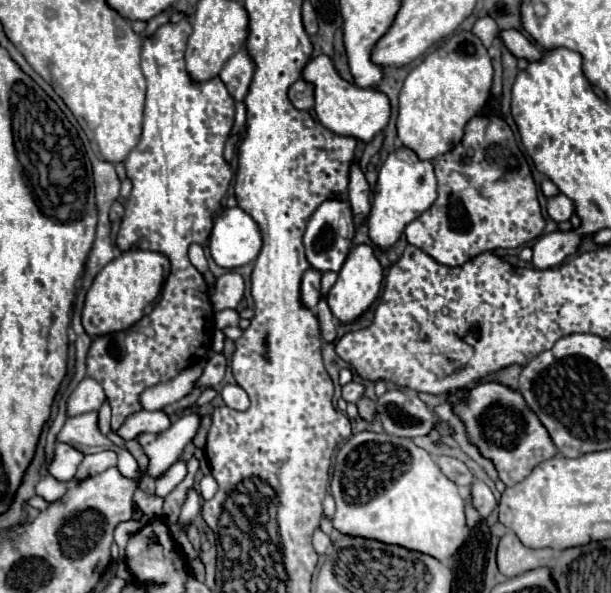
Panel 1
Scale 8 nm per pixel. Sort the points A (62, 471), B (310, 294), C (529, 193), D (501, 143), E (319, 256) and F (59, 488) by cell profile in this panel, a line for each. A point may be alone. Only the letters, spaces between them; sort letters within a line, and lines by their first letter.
A
B
C D
E
F

